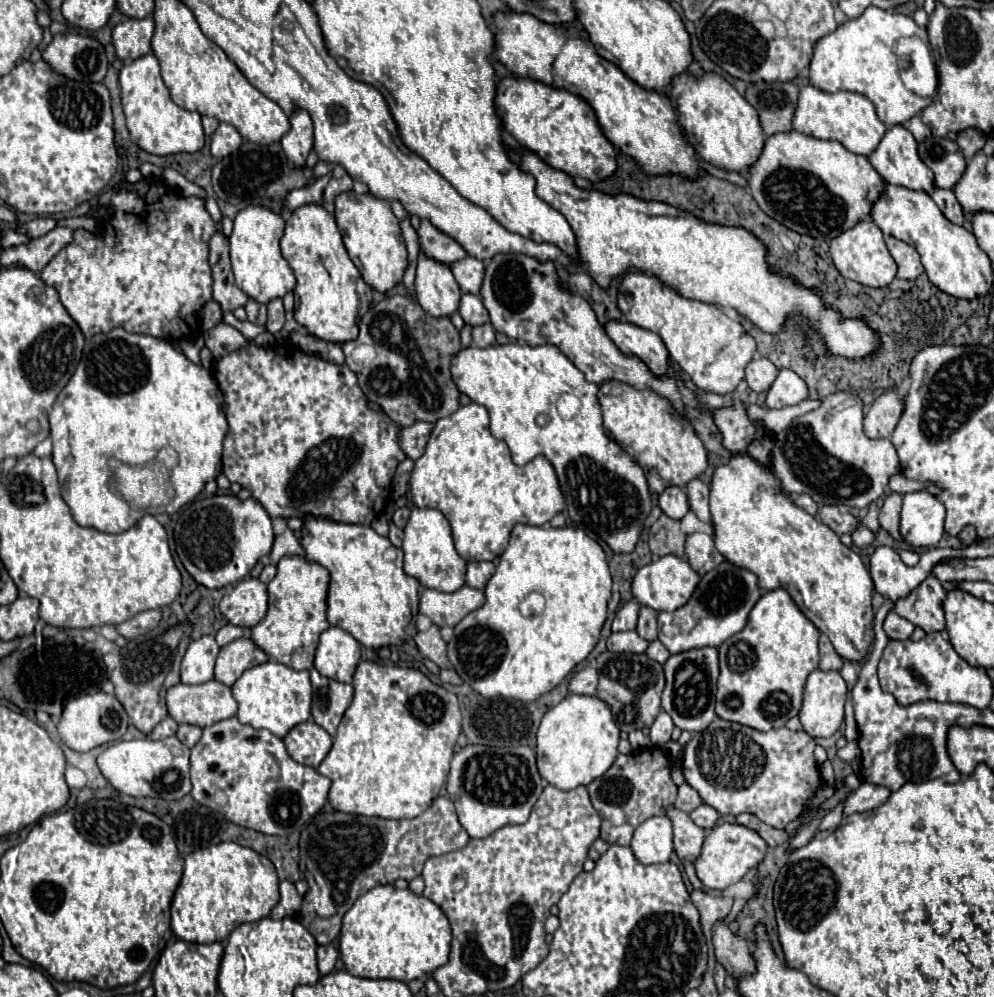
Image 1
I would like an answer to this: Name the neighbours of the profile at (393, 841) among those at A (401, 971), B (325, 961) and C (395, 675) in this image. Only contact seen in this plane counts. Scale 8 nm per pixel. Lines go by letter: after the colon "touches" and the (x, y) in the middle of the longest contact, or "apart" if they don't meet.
A: touches (355, 901)
B: touches (327, 944)
C: touches (380, 816)

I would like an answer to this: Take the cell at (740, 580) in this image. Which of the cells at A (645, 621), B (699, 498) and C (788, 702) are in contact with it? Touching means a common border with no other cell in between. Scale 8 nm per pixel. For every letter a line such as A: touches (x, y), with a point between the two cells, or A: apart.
A: touches (657, 625)
B: apart
C: touches (744, 624)

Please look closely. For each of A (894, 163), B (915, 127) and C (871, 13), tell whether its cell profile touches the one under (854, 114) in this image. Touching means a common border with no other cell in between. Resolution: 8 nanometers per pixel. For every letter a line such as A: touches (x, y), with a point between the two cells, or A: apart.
A: touches (878, 143)
B: apart
C: touches (853, 92)

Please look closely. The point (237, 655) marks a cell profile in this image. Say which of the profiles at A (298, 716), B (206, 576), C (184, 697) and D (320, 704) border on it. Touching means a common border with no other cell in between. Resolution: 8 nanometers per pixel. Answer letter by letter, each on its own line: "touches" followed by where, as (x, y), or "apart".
A: touches (249, 668)
B: apart
C: touches (222, 682)
D: apart

